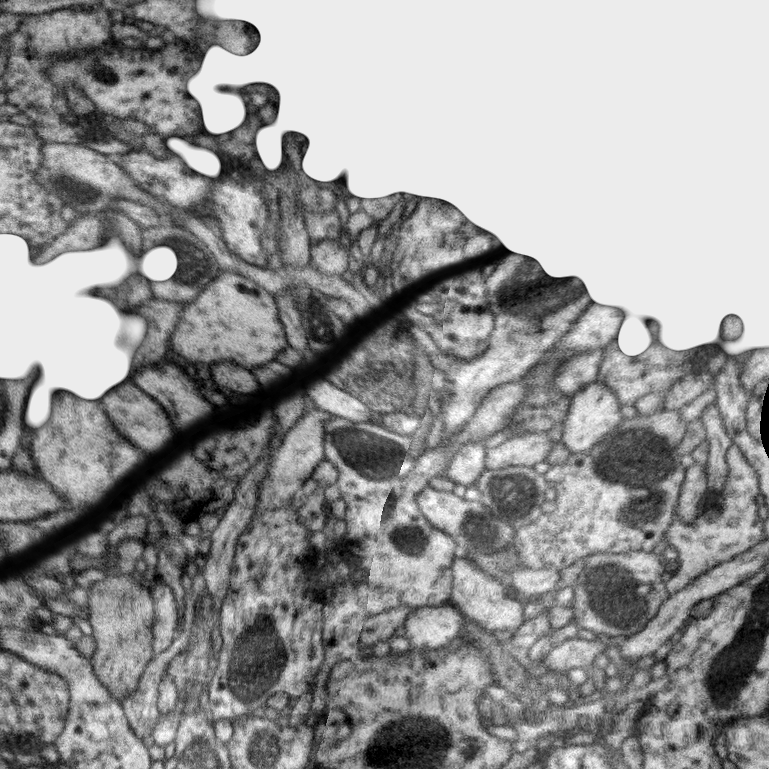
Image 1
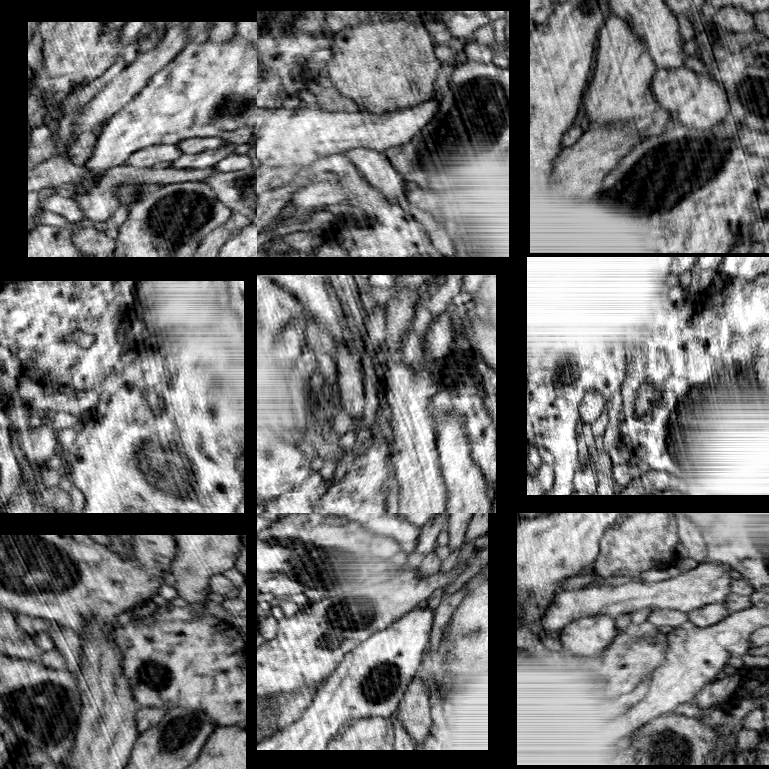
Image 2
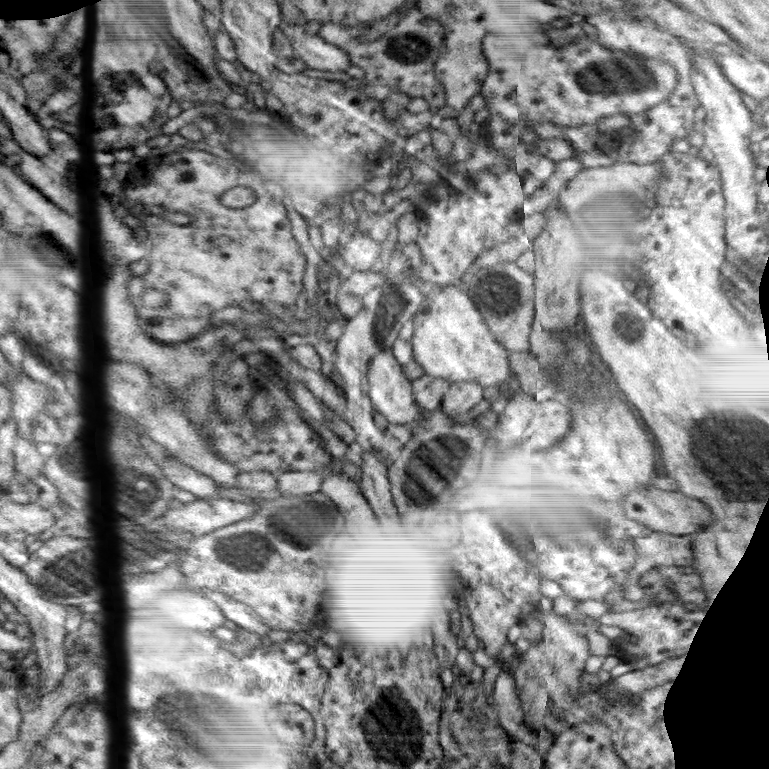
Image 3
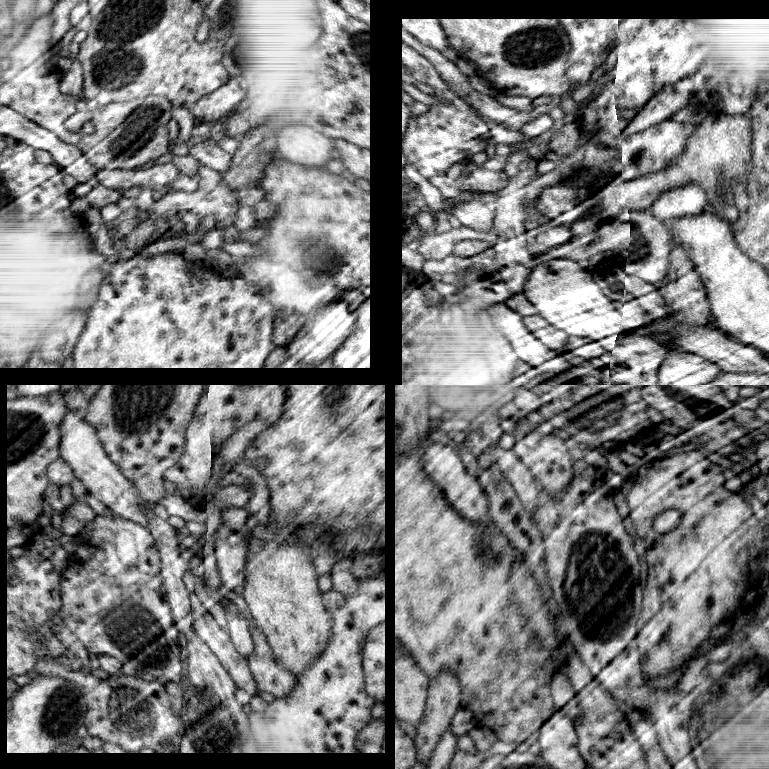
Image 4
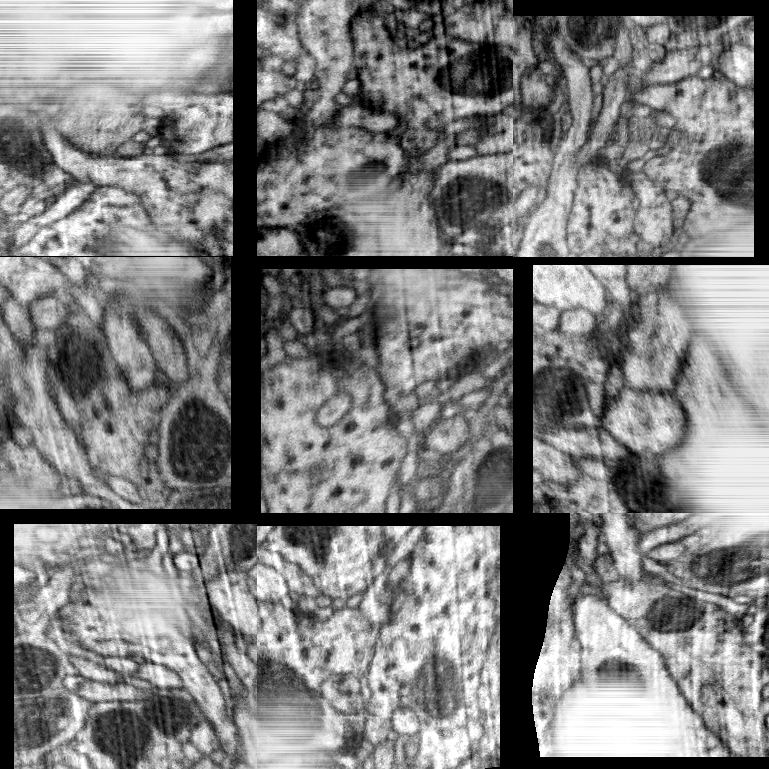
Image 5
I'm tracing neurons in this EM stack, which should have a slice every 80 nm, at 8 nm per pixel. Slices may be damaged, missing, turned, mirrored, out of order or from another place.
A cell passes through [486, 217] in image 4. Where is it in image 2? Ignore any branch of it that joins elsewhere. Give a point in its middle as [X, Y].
[39, 444]

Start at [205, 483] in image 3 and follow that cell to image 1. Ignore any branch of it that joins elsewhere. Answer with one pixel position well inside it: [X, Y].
[466, 466]

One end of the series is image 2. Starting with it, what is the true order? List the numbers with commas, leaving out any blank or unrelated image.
2, 5, 3, 1, 4

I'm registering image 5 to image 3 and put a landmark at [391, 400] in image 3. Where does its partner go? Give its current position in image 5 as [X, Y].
[248, 623]

